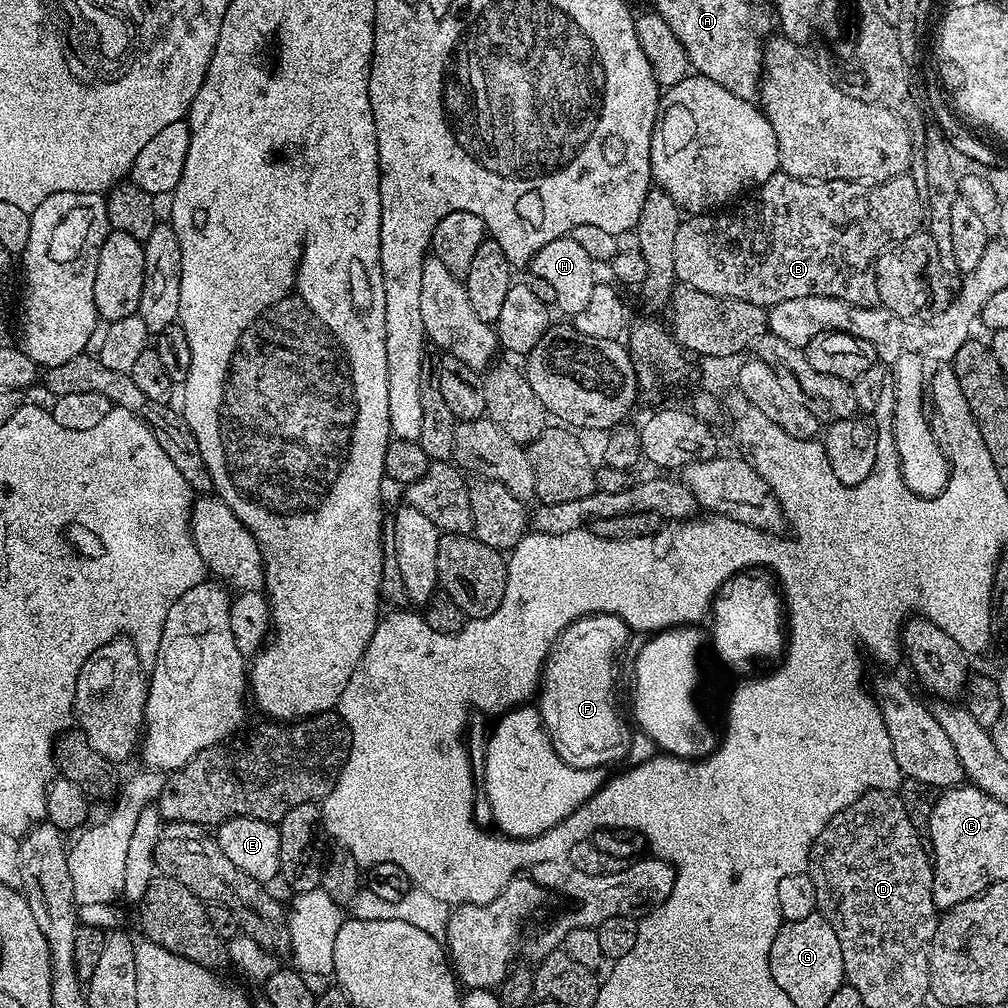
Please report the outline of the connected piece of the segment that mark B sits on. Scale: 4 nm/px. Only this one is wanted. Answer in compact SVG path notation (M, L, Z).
M778 170L767 182L759 185L751 193L753 196L745 204L737 203L732 206L737 206L737 208L729 207L727 210L720 210L715 214L692 214L681 219L678 234L674 234L674 270L677 281L694 290L702 290L711 296L728 296L731 300L757 304L759 308L765 310L778 302L786 302L790 298L806 298L807 296L833 296L863 308L877 307L880 304L880 295L876 289L876 260L889 245L921 231L926 220L926 204L922 199L922 188L918 180L917 184L912 174L895 176L894 179L883 182L861 182L859 180L817 180L813 182L799 180Z

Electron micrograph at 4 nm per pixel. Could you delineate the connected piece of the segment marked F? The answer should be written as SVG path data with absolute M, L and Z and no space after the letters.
M607 614L582 616L560 633L556 643L552 645L548 659L544 662L542 679L538 684L538 709L548 736L553 742L569 740L570 743L576 744L566 752L569 761L580 762L584 760L583 756L591 754L590 745L580 745L583 740L597 740L600 744L616 744L616 752L620 758L628 755L632 736L627 732L627 722L616 713L616 700L612 697L612 691L616 688L616 663L619 662L620 655L628 644L628 635L630 635L628 625L617 616Z

